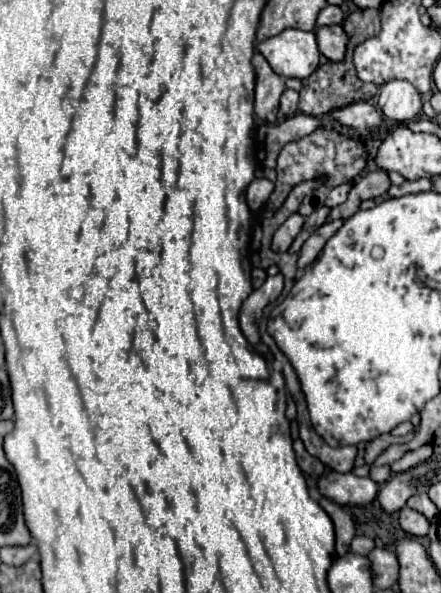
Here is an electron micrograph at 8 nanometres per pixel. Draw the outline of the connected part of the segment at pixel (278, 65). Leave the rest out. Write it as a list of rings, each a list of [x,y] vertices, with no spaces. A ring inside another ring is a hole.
[[[286,28],[284,32],[258,44],[272,70],[284,78],[308,78],[320,62],[320,52],[314,32]]]

